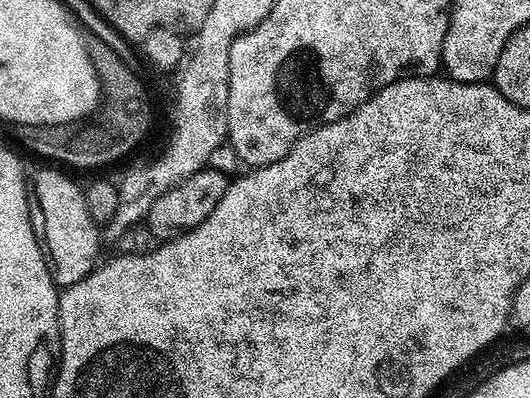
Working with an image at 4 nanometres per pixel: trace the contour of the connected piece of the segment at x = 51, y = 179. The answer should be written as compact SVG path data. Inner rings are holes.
M45 165L42 171L32 172L29 184L29 216L33 222L33 232L45 253L45 264L58 289L83 281L98 266L97 250L101 239L97 236L99 224L87 213L87 201L82 184L68 179L64 170L53 165Z

